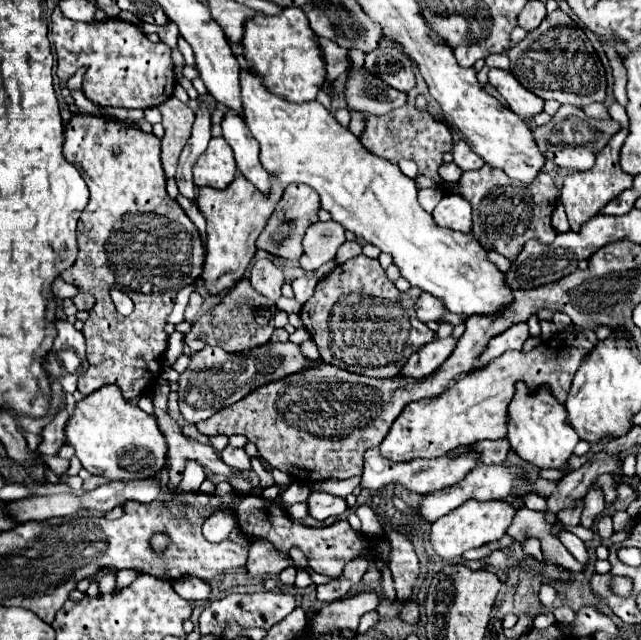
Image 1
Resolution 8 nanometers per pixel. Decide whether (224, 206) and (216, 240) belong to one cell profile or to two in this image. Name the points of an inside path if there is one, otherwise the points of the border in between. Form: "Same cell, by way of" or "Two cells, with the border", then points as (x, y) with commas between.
Same cell, by way of (223, 240)

